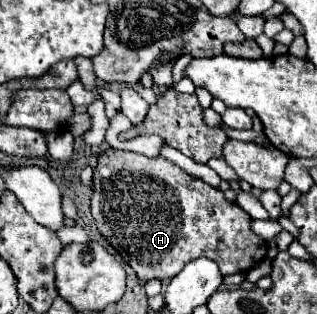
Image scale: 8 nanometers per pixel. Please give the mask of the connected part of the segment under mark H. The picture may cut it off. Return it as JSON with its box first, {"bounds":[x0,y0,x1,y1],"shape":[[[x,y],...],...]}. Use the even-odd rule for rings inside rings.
{"bounds":[90,150,268,280],"shape":[[[106,150],[98,156],[98,166],[94,170],[94,192],[90,202],[96,228],[132,266],[140,280],[172,278],[198,256],[214,260],[220,266],[222,274],[228,276],[234,272],[250,270],[268,252],[266,240],[258,238],[250,230],[250,216],[236,202],[228,202],[222,190],[186,174],[180,166],[166,160],[164,156],[148,158],[144,154],[128,150]]]}

